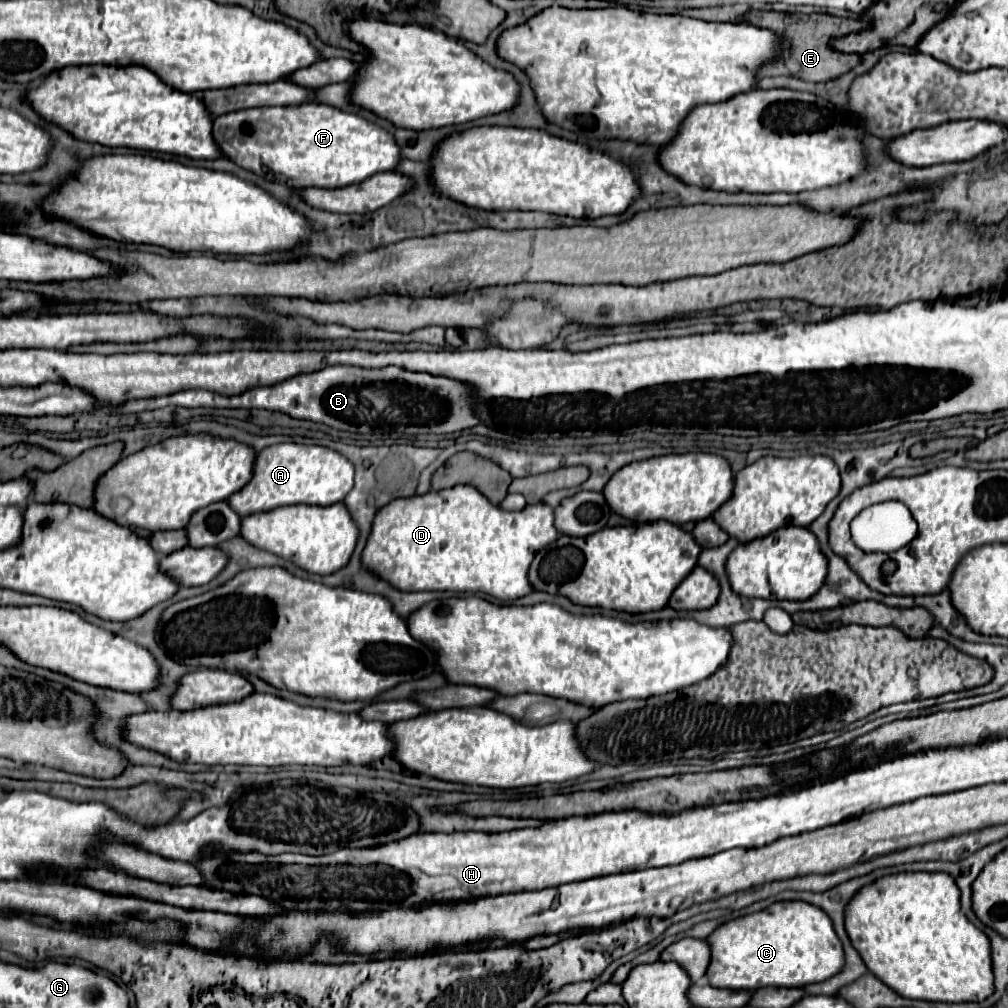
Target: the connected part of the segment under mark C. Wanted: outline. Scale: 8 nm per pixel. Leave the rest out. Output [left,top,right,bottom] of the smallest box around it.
[706,902,842,990]

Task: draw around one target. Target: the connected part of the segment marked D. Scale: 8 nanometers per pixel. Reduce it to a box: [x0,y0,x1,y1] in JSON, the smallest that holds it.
[362,486,560,600]

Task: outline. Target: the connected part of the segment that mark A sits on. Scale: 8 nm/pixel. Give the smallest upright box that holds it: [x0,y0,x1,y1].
[226,444,354,516]

